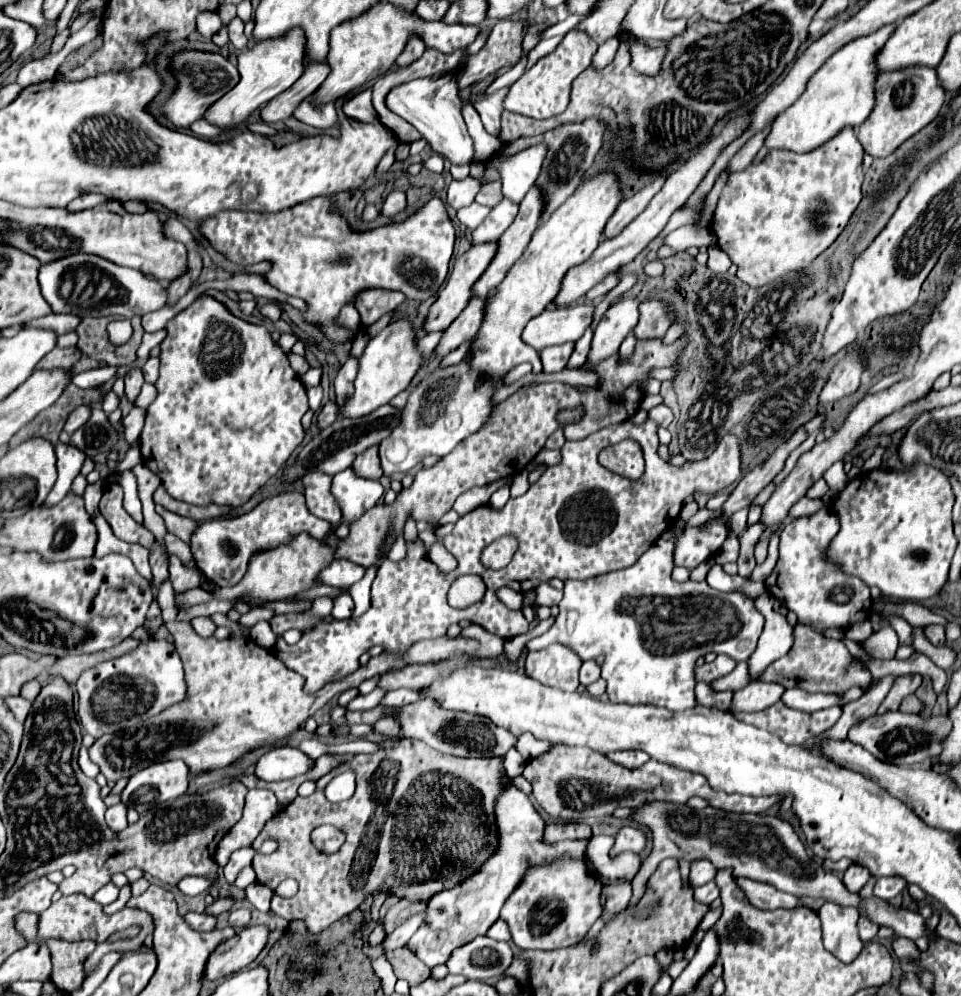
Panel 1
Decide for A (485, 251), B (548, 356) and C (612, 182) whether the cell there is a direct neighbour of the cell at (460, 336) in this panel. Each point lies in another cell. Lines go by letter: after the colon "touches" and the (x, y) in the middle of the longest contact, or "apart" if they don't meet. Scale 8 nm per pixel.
A: touches (459, 313)
B: apart
C: touches (483, 318)

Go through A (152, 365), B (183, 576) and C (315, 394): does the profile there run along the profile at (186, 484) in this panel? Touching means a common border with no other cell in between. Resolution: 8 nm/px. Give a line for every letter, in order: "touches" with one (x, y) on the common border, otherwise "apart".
A: touches (159, 370)
B: apart
C: touches (307, 398)

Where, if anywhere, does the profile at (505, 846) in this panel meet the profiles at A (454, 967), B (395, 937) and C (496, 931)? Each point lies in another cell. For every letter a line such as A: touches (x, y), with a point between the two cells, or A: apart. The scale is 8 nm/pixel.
A: touches (463, 945)
B: touches (417, 929)
C: touches (491, 925)

